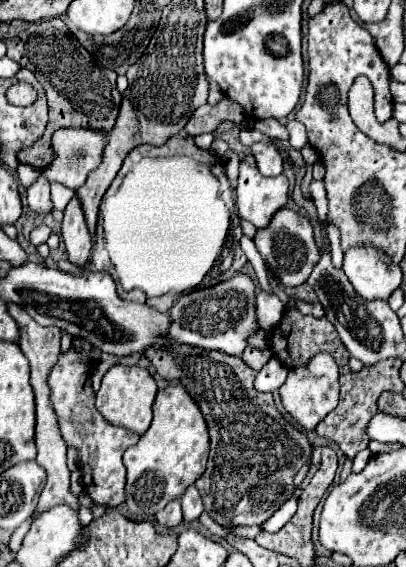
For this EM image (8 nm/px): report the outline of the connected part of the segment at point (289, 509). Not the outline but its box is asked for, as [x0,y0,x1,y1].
[262,496,298,532]

